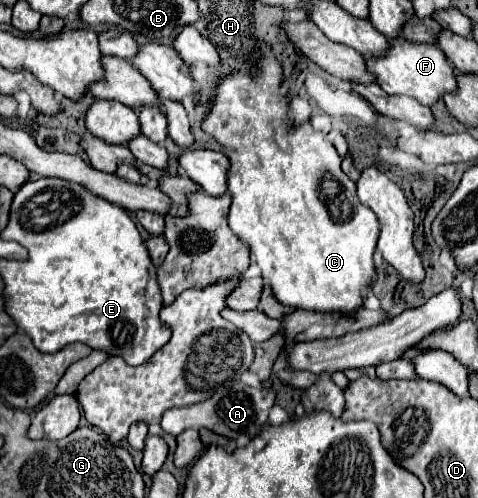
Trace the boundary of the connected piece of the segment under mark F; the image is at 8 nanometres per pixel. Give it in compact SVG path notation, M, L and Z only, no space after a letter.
M402 37L390 41L390 51L382 59L368 59L368 69L376 75L378 85L388 95L408 95L416 99L418 103L424 103L432 107L444 93L456 93L456 75L454 67L448 63L446 55L436 45L424 45L424 43L408 43Z

